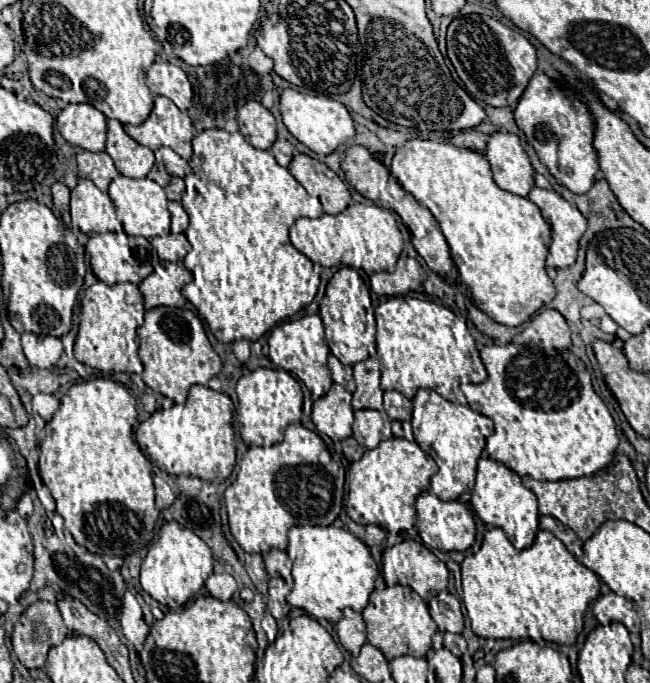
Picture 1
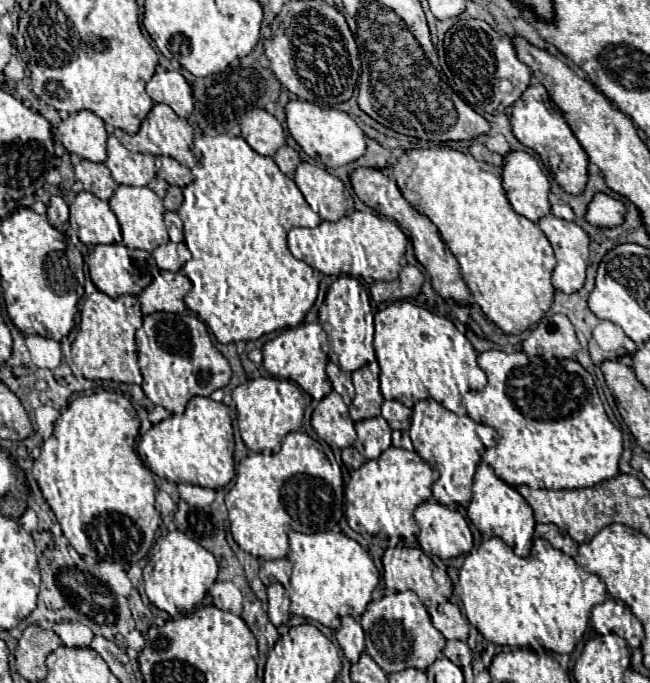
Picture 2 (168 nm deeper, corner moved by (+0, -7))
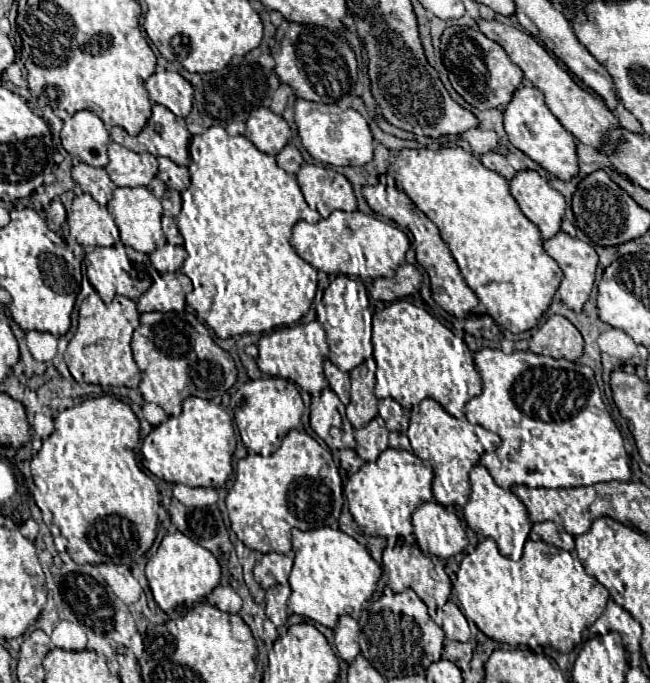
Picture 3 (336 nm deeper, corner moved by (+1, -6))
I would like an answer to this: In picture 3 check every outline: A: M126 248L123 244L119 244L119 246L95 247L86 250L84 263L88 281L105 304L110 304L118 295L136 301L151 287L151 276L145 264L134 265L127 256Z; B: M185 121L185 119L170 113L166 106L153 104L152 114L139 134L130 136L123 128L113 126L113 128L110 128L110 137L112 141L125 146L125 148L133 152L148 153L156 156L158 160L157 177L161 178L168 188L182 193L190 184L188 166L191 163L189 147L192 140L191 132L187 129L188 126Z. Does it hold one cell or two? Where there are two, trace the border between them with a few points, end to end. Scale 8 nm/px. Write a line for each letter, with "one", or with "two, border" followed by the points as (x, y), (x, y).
A: one
B: two, border (157, 157), (159, 155), (168, 157), (180, 165), (187, 166)

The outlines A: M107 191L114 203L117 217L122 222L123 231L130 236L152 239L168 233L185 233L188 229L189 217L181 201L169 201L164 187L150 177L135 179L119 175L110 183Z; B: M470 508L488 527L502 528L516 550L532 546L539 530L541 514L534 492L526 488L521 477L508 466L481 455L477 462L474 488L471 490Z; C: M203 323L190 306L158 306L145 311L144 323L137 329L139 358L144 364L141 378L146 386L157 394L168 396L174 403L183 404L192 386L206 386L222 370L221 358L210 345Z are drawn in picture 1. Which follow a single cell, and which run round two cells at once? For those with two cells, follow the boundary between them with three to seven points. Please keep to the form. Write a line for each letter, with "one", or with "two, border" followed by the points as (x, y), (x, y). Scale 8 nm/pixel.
A: two, border (169, 201), (167, 210), (170, 214), (171, 232)
B: one
C: one

